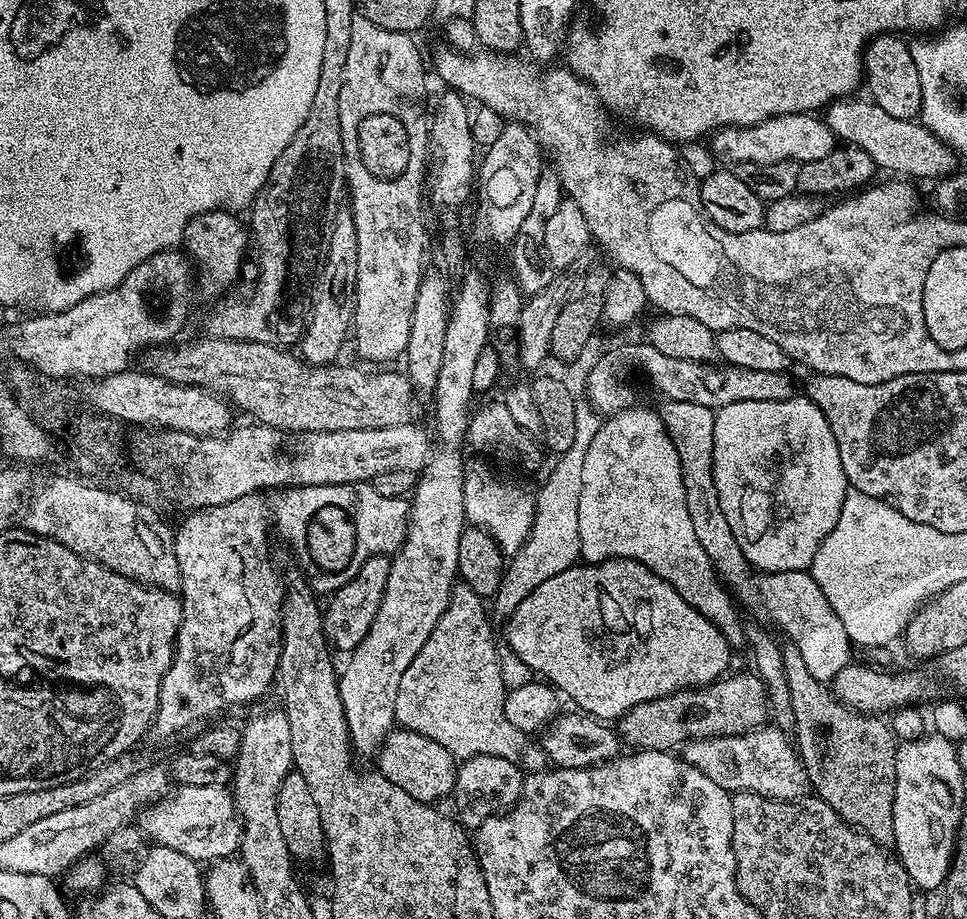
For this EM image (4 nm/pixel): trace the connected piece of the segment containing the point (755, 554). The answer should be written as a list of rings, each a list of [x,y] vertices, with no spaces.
[[[794,394],[789,400],[778,402],[730,402],[730,406],[715,409],[713,476],[720,508],[743,554],[752,566],[768,573],[809,569],[822,541],[828,537],[832,527],[838,522],[844,495],[850,491],[848,479],[842,470],[842,458],[838,458],[838,442],[834,442],[834,434],[830,434],[830,422],[826,422],[826,414],[822,414],[822,410],[818,410],[818,406],[814,406],[814,402],[804,394]]]

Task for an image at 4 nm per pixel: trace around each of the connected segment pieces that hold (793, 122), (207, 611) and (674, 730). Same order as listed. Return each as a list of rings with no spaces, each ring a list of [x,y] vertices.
[[[807,112],[772,116],[749,128],[733,128],[728,135],[716,134],[711,137],[713,154],[718,159],[725,160],[725,165],[728,166],[742,162],[773,164],[787,160],[794,160],[799,165],[809,164],[818,158],[826,158],[826,154],[838,147],[836,135],[830,130],[828,123],[819,115]]]
[[[253,494],[222,506],[197,508],[189,511],[180,528],[178,524],[175,529],[174,554],[178,558],[179,595],[184,613],[176,635],[172,665],[160,683],[158,710],[150,729],[153,737],[156,735],[168,740],[187,728],[195,729],[216,718],[211,716],[218,715],[231,704],[258,699],[277,679],[280,666],[280,609],[284,606],[286,588],[268,561],[268,500],[264,496],[267,495]]]
[[[752,670],[725,674],[703,688],[686,688],[669,696],[634,706],[618,721],[618,735],[629,749],[666,752],[679,749],[689,740],[733,736],[765,727],[769,719],[767,690]]]

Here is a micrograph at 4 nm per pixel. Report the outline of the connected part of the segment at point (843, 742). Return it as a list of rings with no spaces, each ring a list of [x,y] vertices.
[[[791,642],[781,647],[790,700],[793,703],[794,743],[808,775],[811,791],[825,800],[847,824],[865,832],[874,842],[888,846],[894,841],[894,794],[896,793],[896,750],[898,740],[879,715],[861,714],[836,699],[831,687],[806,670],[805,661]]]

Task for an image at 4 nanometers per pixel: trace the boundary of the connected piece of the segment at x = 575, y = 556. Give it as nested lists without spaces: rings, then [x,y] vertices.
[[[587,399],[576,401],[574,410],[574,446],[570,450],[559,453],[552,473],[544,480],[540,492],[535,493],[536,514],[534,526],[526,538],[526,542],[511,557],[512,565],[507,565],[503,573],[500,588],[494,597],[496,612],[501,618],[512,615],[512,611],[546,578],[554,578],[554,574],[562,574],[567,568],[580,560],[580,543],[578,542],[578,494],[582,494],[582,462],[586,458],[586,450],[590,450],[590,442],[594,434],[598,434],[602,423],[601,413],[597,412]]]

